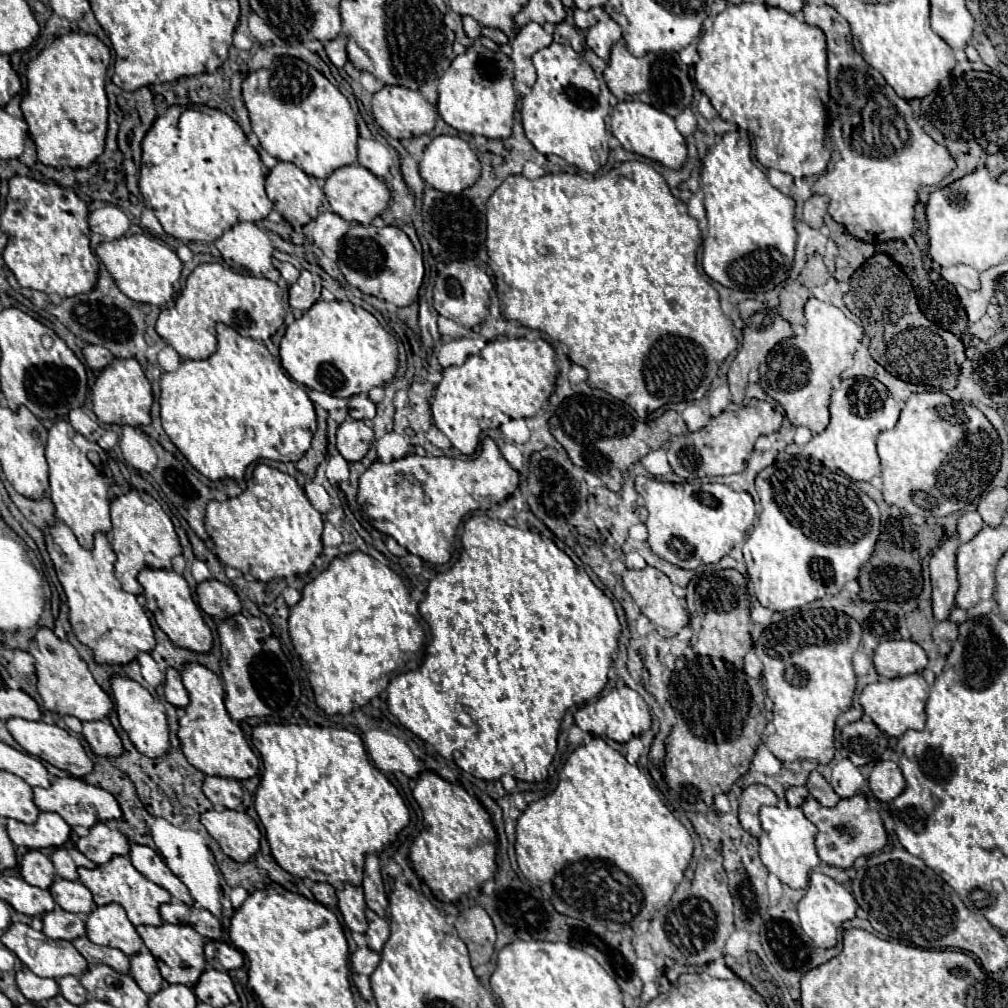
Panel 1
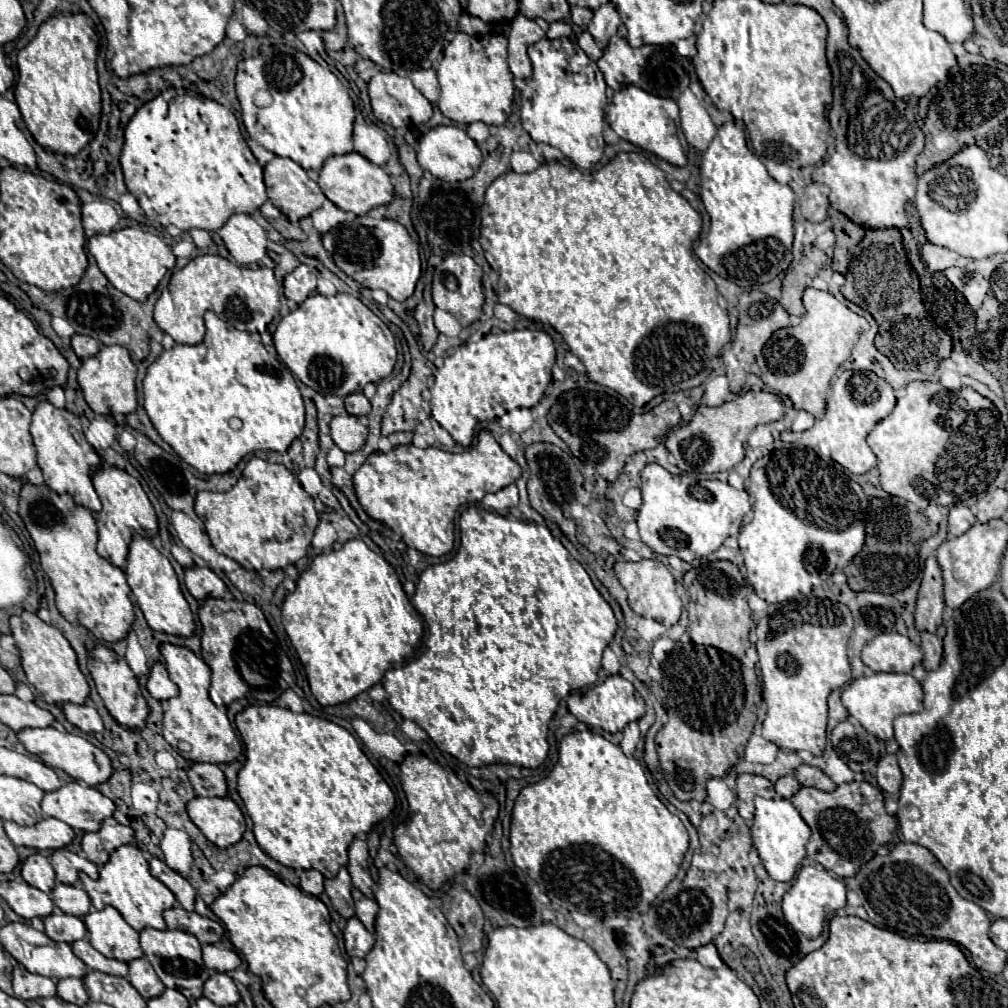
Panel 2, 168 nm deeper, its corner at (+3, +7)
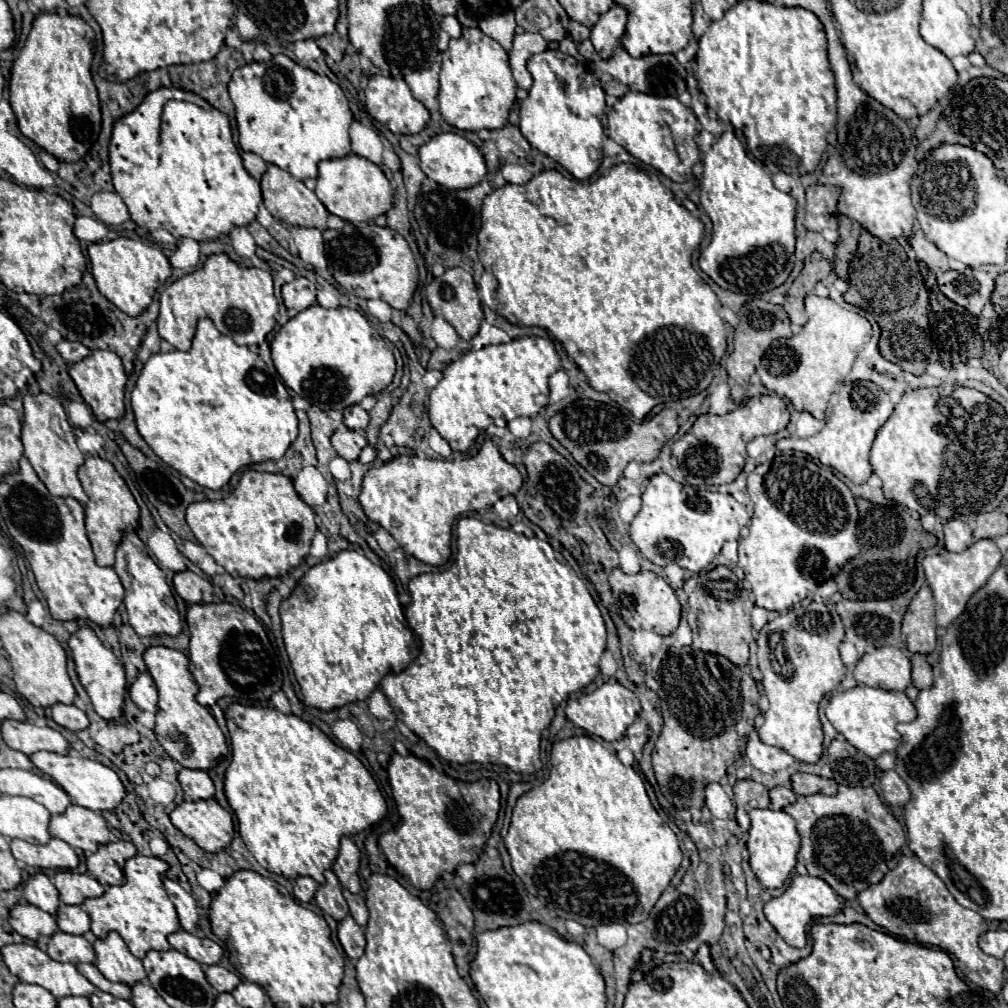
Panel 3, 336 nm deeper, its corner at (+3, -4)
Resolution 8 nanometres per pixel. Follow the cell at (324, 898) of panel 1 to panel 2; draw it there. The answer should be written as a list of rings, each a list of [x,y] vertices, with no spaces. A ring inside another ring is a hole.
[[[302,870],[302,874],[300,874],[300,888],[306,894],[320,896],[324,892],[324,876],[318,870]]]

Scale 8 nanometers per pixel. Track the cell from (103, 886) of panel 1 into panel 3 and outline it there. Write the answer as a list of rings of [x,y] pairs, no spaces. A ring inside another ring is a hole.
[[[136,855],[124,865],[124,883],[106,887],[104,895],[98,899],[86,899],[82,907],[92,919],[92,933],[96,937],[104,937],[110,931],[116,931],[126,941],[128,949],[142,959],[150,949],[168,951],[168,935],[180,929],[176,907],[172,905],[168,893],[162,887],[162,875],[166,871],[166,863],[158,857]]]

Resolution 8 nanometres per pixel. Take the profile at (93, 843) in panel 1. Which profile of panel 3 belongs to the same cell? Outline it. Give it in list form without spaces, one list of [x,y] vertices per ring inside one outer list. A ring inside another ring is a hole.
[[[110,841],[100,845],[96,853],[86,855],[88,873],[100,881],[102,885],[120,885],[122,883],[122,867],[126,859],[136,855],[136,847],[130,841]]]

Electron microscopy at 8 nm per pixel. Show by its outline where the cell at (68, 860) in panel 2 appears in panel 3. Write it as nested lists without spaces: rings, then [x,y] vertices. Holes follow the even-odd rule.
[[[70,869],[58,871],[54,875],[54,885],[60,893],[60,899],[68,905],[82,905],[88,897],[100,897],[104,893],[104,887],[90,875],[74,873]]]

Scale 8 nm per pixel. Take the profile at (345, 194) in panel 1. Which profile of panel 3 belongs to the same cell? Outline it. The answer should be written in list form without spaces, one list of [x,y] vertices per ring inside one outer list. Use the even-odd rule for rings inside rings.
[[[350,153],[344,159],[322,161],[318,165],[318,171],[320,173],[316,197],[324,203],[324,207],[332,215],[338,215],[340,219],[346,219],[350,223],[360,223],[360,221],[374,221],[378,215],[384,215],[392,209],[394,191],[390,187],[390,181],[382,173],[382,169],[376,167],[374,163],[368,163],[368,159]]]

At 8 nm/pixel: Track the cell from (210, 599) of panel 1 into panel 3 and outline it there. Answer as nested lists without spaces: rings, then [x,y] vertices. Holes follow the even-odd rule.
[[[192,571],[174,575],[174,589],[186,603],[212,603],[214,587],[208,577],[200,577]]]

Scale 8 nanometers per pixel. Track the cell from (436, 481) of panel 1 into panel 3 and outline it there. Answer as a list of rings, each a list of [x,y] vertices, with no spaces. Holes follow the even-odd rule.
[[[486,439],[476,457],[468,457],[462,461],[428,459],[428,457],[420,459],[416,455],[400,455],[380,467],[370,467],[364,475],[358,501],[364,513],[368,515],[368,519],[382,525],[408,555],[428,565],[444,565],[452,553],[450,539],[452,539],[454,521],[464,513],[490,509],[498,499],[506,495],[514,495],[520,487],[522,487],[522,475],[518,473],[518,469],[508,461],[504,461],[498,447],[490,439]]]

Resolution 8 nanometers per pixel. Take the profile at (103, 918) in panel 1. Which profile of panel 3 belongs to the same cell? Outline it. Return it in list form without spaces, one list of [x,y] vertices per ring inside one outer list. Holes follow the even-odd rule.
[[[112,931],[104,939],[94,941],[96,951],[96,967],[100,973],[110,981],[120,981],[126,985],[132,985],[140,979],[146,979],[146,971],[142,967],[142,961],[134,957],[124,943],[124,939]]]

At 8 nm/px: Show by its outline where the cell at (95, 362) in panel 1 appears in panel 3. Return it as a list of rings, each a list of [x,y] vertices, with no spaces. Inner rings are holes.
[[[62,341],[56,345],[56,349],[68,365],[74,365],[74,363],[78,363],[90,355],[88,347],[84,347],[82,343],[72,343],[72,341]]]

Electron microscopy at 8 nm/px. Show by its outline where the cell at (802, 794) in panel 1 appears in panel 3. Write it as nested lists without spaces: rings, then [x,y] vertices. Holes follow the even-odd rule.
[[[774,787],[770,789],[770,801],[772,809],[784,809],[796,801],[796,793],[790,787]]]

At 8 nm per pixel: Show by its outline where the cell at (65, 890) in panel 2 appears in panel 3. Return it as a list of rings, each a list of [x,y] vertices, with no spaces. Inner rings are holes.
[[[62,903],[56,913],[56,923],[62,931],[68,931],[72,935],[84,935],[86,931],[90,931],[90,917],[82,909],[82,905]]]

